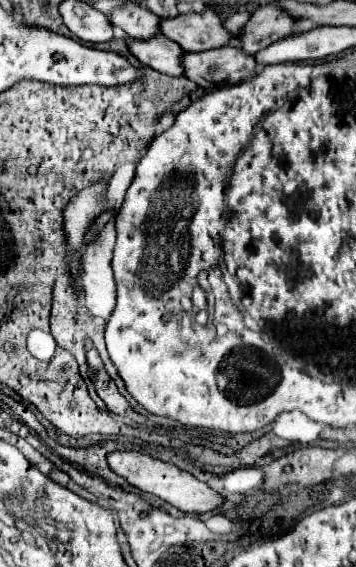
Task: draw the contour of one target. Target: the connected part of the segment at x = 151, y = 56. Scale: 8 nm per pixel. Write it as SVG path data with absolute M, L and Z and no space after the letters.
M159 34L159 36L155 36L155 40L133 40L129 44L129 48L131 48L131 54L141 64L145 64L145 66L149 66L149 68L153 68L157 72L169 74L169 76L185 76L185 68L183 68L183 62L181 62L185 50L179 44L175 44L173 40L169 40L169 38L165 38L165 36Z

